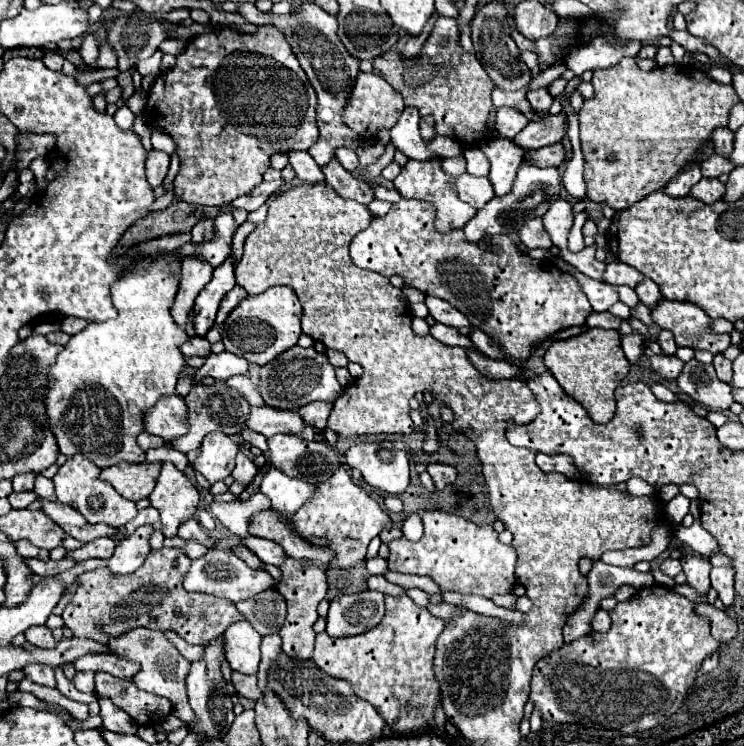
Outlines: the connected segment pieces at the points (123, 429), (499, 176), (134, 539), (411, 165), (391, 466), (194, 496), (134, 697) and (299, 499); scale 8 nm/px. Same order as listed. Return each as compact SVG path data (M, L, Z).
M171 234L133 246L139 260L111 286L117 318L89 324L71 336L57 362L47 368L49 384L45 386L43 402L59 452L67 458L83 454L99 468L119 464L121 460L131 464L145 462L145 452L135 442L143 432L143 412L159 396L175 390L179 372L185 366L179 346L189 340L169 314L179 288L169 272L181 266L167 264L165 258L155 256L159 252L175 254L189 240L189 234Z
M495 136L487 144L483 144L481 150L491 162L489 180L495 188L495 196L505 196L513 188L513 180L517 176L519 164L523 162L525 150L503 136Z
M139 526L131 536L117 542L113 556L107 560L107 568L113 576L125 576L135 572L151 552L149 548L149 536L153 528L151 526Z
M433 158L433 160L427 160L427 162L409 160L403 166L401 174L393 180L395 188L399 190L399 194L403 198L417 198L417 200L427 200L427 202L435 204L435 208L437 208L435 230L441 232L441 234L447 234L447 232L463 228L477 214L477 210L473 206L469 206L467 202L459 202L459 198L455 196L455 192L449 188L449 182L451 182L451 176L447 176L441 170L441 160L439 158Z
M361 442L345 452L351 468L359 470L367 484L389 494L401 494L409 486L409 458L393 442Z
M163 462L155 490L149 494L149 502L161 512L163 534L175 536L179 524L193 516L199 504L199 492L183 472L171 462Z
M95 672L95 684L99 698L109 698L117 708L125 710L139 726L155 726L171 712L171 704L167 698L139 690L129 678Z
M269 468L263 476L261 492L271 500L271 508L277 512L295 512L315 494L315 486L307 488L303 480L289 478L277 468Z

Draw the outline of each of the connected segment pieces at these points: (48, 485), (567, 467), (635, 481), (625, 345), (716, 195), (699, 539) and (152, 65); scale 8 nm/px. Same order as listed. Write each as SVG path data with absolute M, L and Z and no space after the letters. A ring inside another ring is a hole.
M37 474L37 478L35 478L35 494L41 498L47 498L47 500L57 500L55 492L53 492L53 482L41 474Z
M537 454L535 462L537 462L537 466L539 466L545 474L549 474L549 472L561 472L561 474L565 474L567 478L585 480L585 476L579 474L577 468L573 468L569 456L547 456L547 454Z
M629 478L625 482L625 492L631 496L647 496L649 492L655 492L655 488L641 478Z
M621 334L621 348L623 348L625 356L631 360L631 364L635 364L639 360L639 356L643 354L643 340L641 340L641 336Z
M701 178L693 188L691 188L691 196L701 200L701 202L707 202L707 204L713 204L717 200L721 200L725 192L725 184L721 184L717 178Z
M695 520L695 524L691 528L685 528L685 526L677 526L675 530L675 538L681 542L681 544L687 544L691 546L691 550L703 558L711 558L713 554L721 552L719 548L719 542L701 526L699 520Z
M159 50L149 56L147 60L141 60L135 64L135 70L141 74L141 76L151 76L151 74L157 74L159 72L159 62L161 62L163 54Z

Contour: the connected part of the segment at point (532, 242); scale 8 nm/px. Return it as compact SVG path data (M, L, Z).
M533 216L531 220L525 220L523 226L517 230L517 236L527 248L551 248L551 240L547 236L541 216Z

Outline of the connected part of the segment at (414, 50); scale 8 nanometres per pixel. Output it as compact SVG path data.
M437 14L431 18L431 24L427 24L427 28L425 28L423 36L407 36L407 34L405 34L405 36L401 36L401 38L397 40L397 44L395 44L395 52L397 52L397 54L401 54L403 58L413 58L413 56L417 56L417 54L419 54L419 50L421 50L421 46L423 46L423 42L427 40L427 36L429 36L431 28L433 28L435 18L437 18Z

